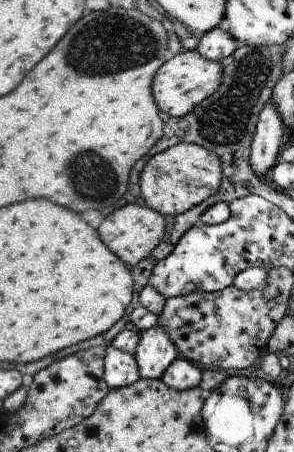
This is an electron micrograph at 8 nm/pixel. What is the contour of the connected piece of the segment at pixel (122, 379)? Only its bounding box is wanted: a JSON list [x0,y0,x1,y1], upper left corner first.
[104,347,140,389]

